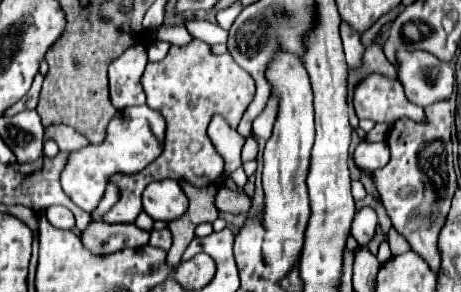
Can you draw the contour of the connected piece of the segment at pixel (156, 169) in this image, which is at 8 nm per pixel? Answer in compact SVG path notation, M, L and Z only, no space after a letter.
M192 38L184 46L170 46L170 52L160 62L148 62L142 74L142 86L146 92L146 104L158 110L166 120L166 136L162 154L146 168L134 174L114 174L112 184L120 188L120 200L104 216L110 224L134 222L142 212L140 196L144 188L154 180L172 178L176 182L188 182L196 188L204 188L222 176L224 162L208 140L206 128L218 114L230 128L236 128L244 110L254 96L254 80L244 72L230 54L216 56L202 40Z

